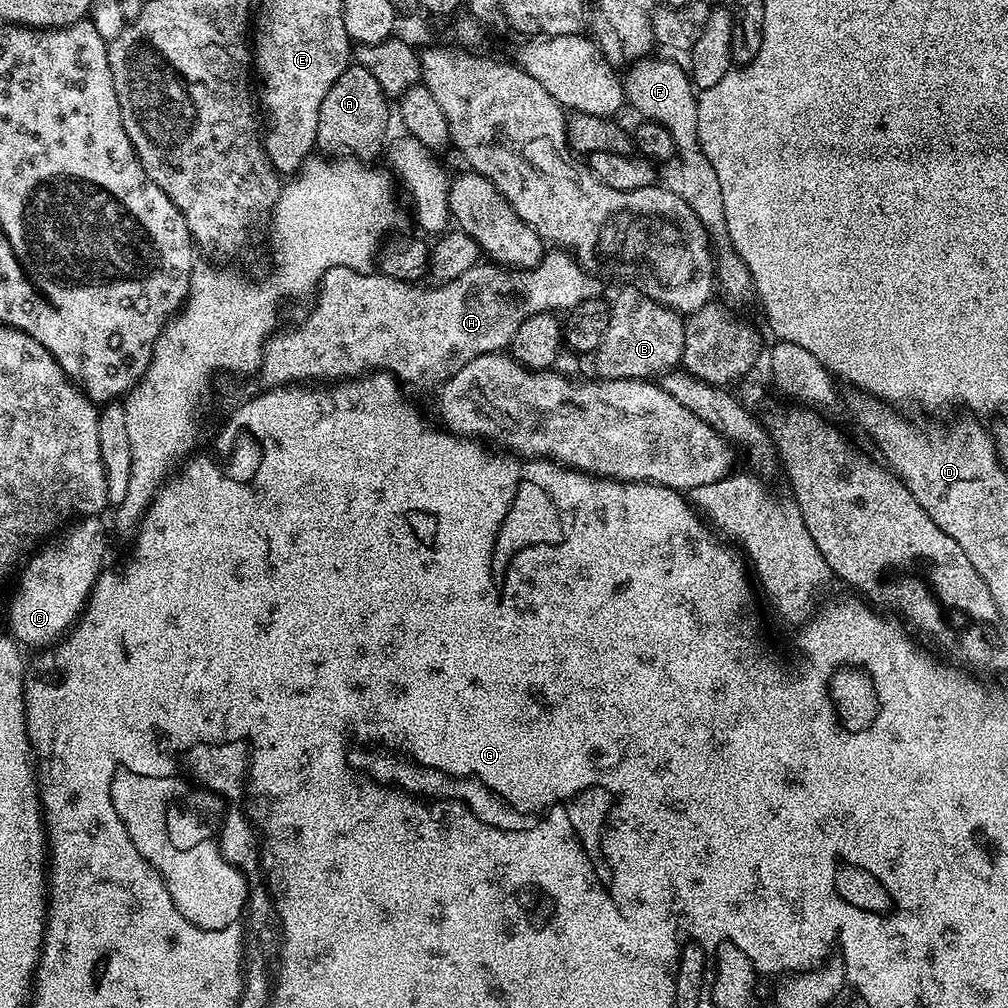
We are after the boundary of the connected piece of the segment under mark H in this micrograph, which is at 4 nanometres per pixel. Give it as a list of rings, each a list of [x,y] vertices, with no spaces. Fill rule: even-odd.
[[[568,250],[545,251],[543,258],[527,270],[503,270],[495,263],[479,262],[471,266],[470,270],[466,270],[457,280],[439,286],[429,286],[430,288],[420,288],[424,286],[416,282],[395,280],[383,274],[368,275],[372,274],[369,274],[367,271],[356,272],[354,269],[346,266],[334,266],[330,270],[326,270],[326,274],[320,279],[320,287],[314,293],[316,305],[305,314],[304,321],[301,324],[294,325],[293,328],[286,329],[285,332],[283,330],[277,331],[265,344],[264,361],[260,364],[258,373],[258,380],[261,380],[264,386],[300,386],[305,382],[339,382],[349,378],[359,378],[367,373],[379,370],[391,372],[397,380],[405,385],[417,384],[420,388],[433,387],[432,389],[435,389],[443,384],[445,380],[449,380],[458,370],[462,370],[462,366],[466,366],[474,358],[490,354],[491,352],[504,352],[518,334],[518,326],[522,326],[522,322],[526,322],[526,318],[530,318],[534,313],[553,312],[561,314],[560,312],[564,311],[564,313],[567,313],[569,310],[576,309],[587,300],[593,300],[601,295],[600,284],[595,280],[597,277],[593,273],[587,272],[583,264]]]

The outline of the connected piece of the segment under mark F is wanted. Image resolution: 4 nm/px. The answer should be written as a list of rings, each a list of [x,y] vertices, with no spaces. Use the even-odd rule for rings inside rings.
[[[640,60],[623,77],[625,99],[631,106],[647,121],[660,123],[670,131],[674,138],[675,148],[677,150],[676,162],[679,165],[676,168],[676,178],[667,180],[666,186],[672,193],[678,194],[680,198],[694,211],[696,217],[702,222],[704,228],[709,234],[709,239],[715,244],[728,244],[728,227],[725,220],[725,207],[723,205],[722,186],[719,185],[718,174],[711,166],[709,159],[697,138],[697,93],[691,81],[691,77],[676,64],[668,60]]]

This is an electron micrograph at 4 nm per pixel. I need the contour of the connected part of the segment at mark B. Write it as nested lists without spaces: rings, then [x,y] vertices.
[[[639,287],[624,288],[613,300],[610,300],[608,325],[601,344],[594,352],[596,358],[595,372],[606,380],[646,380],[659,378],[666,372],[671,372],[682,361],[684,349],[684,322],[685,317],[665,304],[654,302]]]

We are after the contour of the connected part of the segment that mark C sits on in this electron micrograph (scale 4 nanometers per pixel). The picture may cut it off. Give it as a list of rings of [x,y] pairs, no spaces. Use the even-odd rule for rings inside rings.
[[[84,518],[73,523],[63,533],[65,536],[61,540],[53,539],[48,542],[53,544],[45,543],[45,548],[41,552],[39,549],[23,565],[19,573],[20,585],[17,586],[16,593],[12,596],[12,605],[8,608],[7,631],[17,645],[25,649],[47,649],[55,645],[79,620],[88,603],[88,595],[96,585],[96,577],[105,567],[102,521],[100,518]]]

